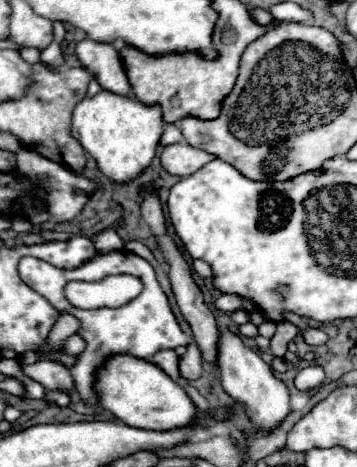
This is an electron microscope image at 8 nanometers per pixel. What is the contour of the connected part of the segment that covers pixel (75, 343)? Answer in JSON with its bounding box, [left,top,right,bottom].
[65,334,85,354]

